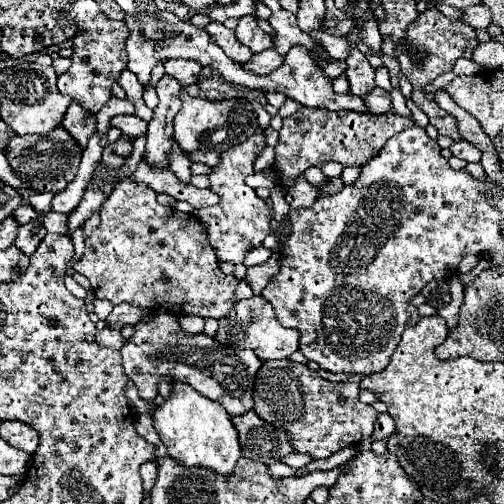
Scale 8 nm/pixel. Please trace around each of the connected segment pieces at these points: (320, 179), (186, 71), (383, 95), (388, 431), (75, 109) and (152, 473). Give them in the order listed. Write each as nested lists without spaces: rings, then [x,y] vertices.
[[[310,167],[304,172],[305,179],[313,186],[318,186],[326,181],[330,181],[319,168]]]
[[[181,58],[165,60],[163,68],[165,68],[165,74],[177,78],[183,86],[195,84],[197,78],[199,78],[199,72],[201,72],[201,64],[199,62],[195,62],[195,60],[181,60]]]
[[[375,86],[375,88],[363,98],[363,104],[365,104],[367,112],[371,112],[371,114],[385,114],[385,112],[391,108],[391,96],[389,96],[383,88]]]
[[[379,414],[377,420],[375,420],[375,432],[373,432],[371,440],[373,440],[373,442],[377,442],[377,440],[387,440],[393,432],[395,432],[393,418],[391,418],[389,414]]]
[[[71,102],[61,126],[67,128],[67,132],[71,132],[71,136],[85,148],[91,132],[95,130],[95,116],[91,116],[79,102]]]
[[[149,460],[147,464],[143,464],[141,468],[141,478],[143,478],[143,488],[145,488],[145,494],[149,496],[155,480],[157,480],[157,464],[155,460]]]

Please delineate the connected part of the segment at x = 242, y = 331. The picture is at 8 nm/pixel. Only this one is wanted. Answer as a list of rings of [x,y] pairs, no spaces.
[[[251,296],[247,300],[239,300],[235,312],[227,320],[219,320],[219,330],[215,338],[221,344],[233,344],[239,348],[251,348],[261,360],[273,358],[289,358],[299,348],[299,332],[295,328],[285,328],[277,316],[273,306],[263,296]]]

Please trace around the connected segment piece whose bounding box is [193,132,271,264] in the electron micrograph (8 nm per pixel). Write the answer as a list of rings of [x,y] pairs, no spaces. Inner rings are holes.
[[[255,132],[241,144],[221,152],[221,160],[217,166],[211,168],[209,172],[209,182],[211,182],[211,192],[219,196],[219,202],[215,206],[205,206],[205,208],[195,208],[193,216],[207,224],[207,234],[209,234],[209,244],[215,248],[217,260],[219,262],[233,262],[241,264],[251,248],[261,246],[265,236],[271,232],[271,208],[265,200],[261,200],[253,188],[245,184],[245,176],[253,174],[253,164],[261,150],[265,148],[265,134]]]

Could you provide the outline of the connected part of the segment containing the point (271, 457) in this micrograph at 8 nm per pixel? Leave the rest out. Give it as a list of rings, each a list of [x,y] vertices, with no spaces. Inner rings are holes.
[[[253,410],[235,416],[233,426],[239,432],[243,456],[249,460],[271,464],[281,460],[285,454],[293,452],[289,436],[261,420]]]

